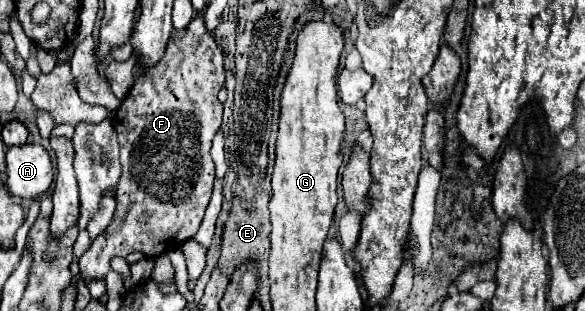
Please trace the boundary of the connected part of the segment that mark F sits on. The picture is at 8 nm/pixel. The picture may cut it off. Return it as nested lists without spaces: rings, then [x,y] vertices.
[[[194,16],[182,38],[170,38],[164,60],[160,60],[156,72],[152,72],[148,80],[134,84],[120,104],[114,118],[122,162],[122,178],[116,194],[116,216],[112,218],[104,234],[98,236],[92,246],[80,256],[82,282],[106,278],[112,256],[142,252],[146,258],[158,258],[170,250],[180,248],[198,232],[214,184],[214,162],[210,156],[210,146],[222,124],[222,104],[218,100],[218,92],[224,86],[222,60],[222,50],[216,44],[214,36],[206,30],[204,16]]]

